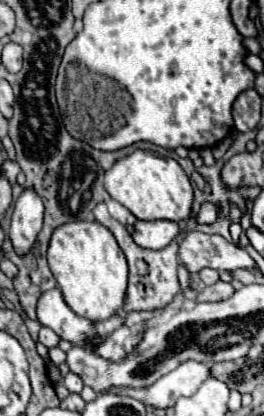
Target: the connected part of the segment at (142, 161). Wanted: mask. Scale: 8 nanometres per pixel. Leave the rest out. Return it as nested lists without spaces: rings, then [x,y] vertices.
[[[134,151],[132,155],[114,163],[112,169],[106,171],[104,187],[112,199],[122,203],[136,219],[142,221],[186,221],[192,213],[194,193],[190,179],[182,171],[182,167],[174,159],[164,159],[152,151]]]

